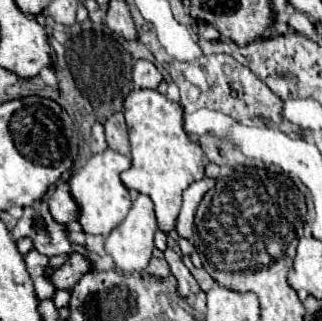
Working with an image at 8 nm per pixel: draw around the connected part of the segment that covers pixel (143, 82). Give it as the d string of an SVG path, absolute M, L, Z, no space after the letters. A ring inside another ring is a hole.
M138 61L134 65L134 75L132 75L132 81L138 89L156 89L162 81L162 75L160 71L150 63L150 61Z

